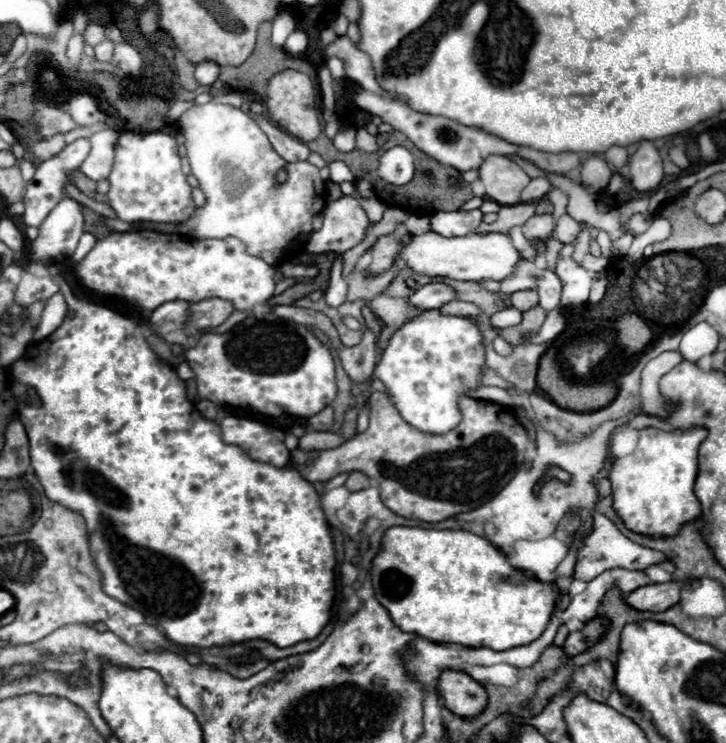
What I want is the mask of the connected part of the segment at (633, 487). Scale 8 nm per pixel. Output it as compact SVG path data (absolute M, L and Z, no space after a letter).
M646 427L640 431L638 447L628 457L618 457L610 469L614 509L624 519L626 527L650 535L676 535L680 525L700 517L700 501L694 495L694 481L698 473L698 447L708 431L694 427L690 431L662 431Z

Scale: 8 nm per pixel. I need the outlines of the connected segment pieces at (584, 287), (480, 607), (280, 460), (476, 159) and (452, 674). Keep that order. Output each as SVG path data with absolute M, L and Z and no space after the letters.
M564 245L560 261L556 265L556 273L564 285L562 307L584 305L588 301L592 285L592 275L576 265L576 261L572 259L572 251L574 251L572 245Z
M388 527L380 549L372 559L370 581L374 595L384 605L392 621L406 633L416 633L436 643L458 643L464 647L490 647L496 651L532 643L546 629L556 607L558 589L554 583L542 583L524 577L504 561L504 553L470 531Z
M226 415L220 423L222 439L242 447L252 459L270 463L274 467L288 467L290 451L284 445L284 431L264 421Z
M356 89L356 93L348 95L348 99L354 105L358 105L360 109L370 111L372 115L380 115L384 123L390 123L396 131L404 133L420 151L434 157L442 165L458 169L460 173L470 171L470 169L478 169L482 165L484 157L488 157L492 153L496 153L496 155L514 155L514 153L518 153L518 145L512 145L512 143L508 143L508 141L504 141L496 135L490 135L482 129L460 125L458 121L452 121L448 117L438 117L438 115L428 115L428 113L414 111L404 101L384 101L384 99L378 101L378 95L368 93L364 89Z
M446 669L440 673L438 677L438 695L444 699L444 705L458 717L474 717L480 711L484 711L488 695L486 689L474 681L470 675L466 675L464 671L454 671L454 669Z

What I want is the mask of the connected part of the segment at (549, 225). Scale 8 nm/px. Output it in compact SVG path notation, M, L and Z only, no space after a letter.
M544 213L544 215L532 215L528 219L528 223L524 225L524 235L526 239L548 239L554 231L554 217L550 213Z

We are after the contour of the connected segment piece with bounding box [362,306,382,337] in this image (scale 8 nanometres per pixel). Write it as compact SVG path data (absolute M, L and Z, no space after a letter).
M367 306L362 308L362 315L366 326L374 332L374 334L379 337L382 332L382 325L371 309Z

